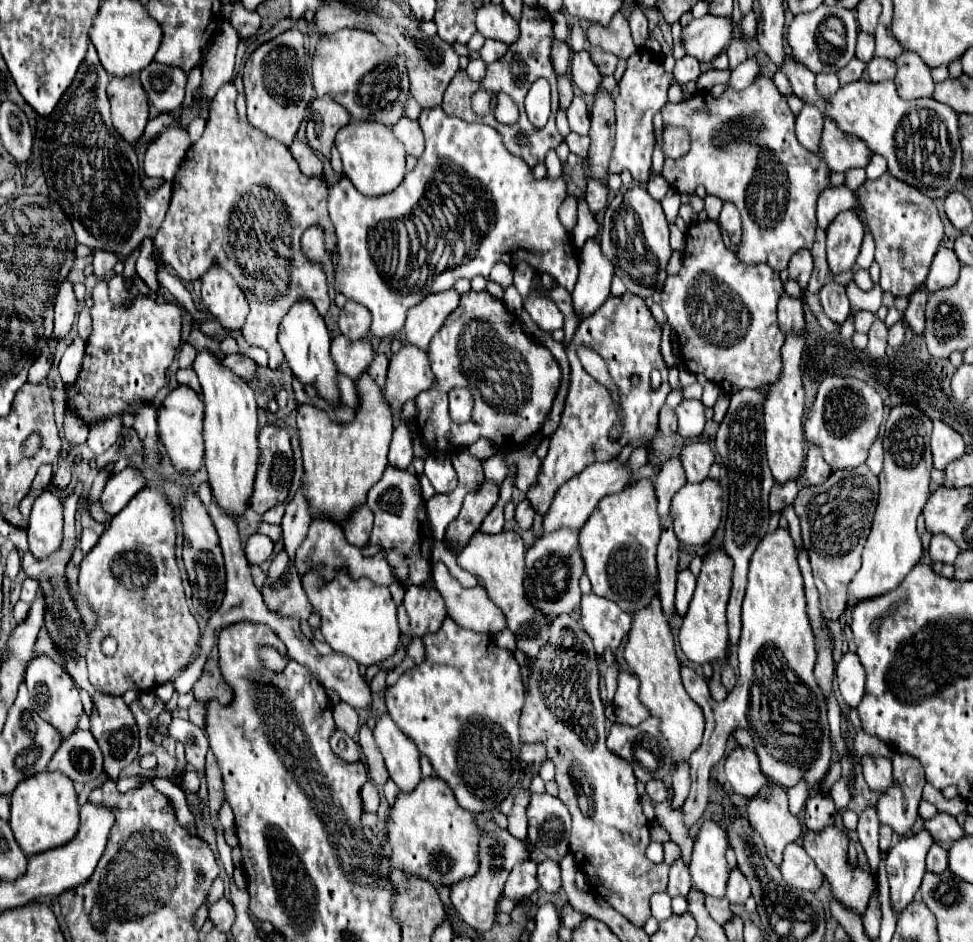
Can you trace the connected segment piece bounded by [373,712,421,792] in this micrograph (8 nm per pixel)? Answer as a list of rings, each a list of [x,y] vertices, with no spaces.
[[[383,712],[377,718],[373,738],[377,742],[379,752],[383,754],[389,776],[397,784],[399,790],[409,792],[421,780],[419,770],[419,750],[417,746],[397,728],[389,712]]]

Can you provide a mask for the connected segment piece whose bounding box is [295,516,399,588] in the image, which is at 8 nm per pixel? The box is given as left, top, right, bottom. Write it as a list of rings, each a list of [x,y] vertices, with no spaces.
[[[321,516],[311,518],[309,532],[307,532],[305,540],[301,542],[301,546],[297,548],[297,554],[295,554],[295,566],[297,566],[299,574],[303,574],[303,572],[307,572],[307,570],[311,570],[311,568],[315,568],[319,564],[325,566],[325,570],[323,570],[323,578],[325,580],[331,580],[333,578],[333,572],[339,566],[345,566],[353,578],[361,578],[363,576],[363,578],[369,578],[371,582],[375,582],[377,586],[387,586],[389,588],[391,584],[399,582],[397,576],[393,576],[393,570],[389,570],[389,562],[385,560],[385,554],[383,552],[379,552],[379,554],[375,554],[371,558],[363,556],[363,552],[357,546],[351,546],[345,540],[343,530],[341,530],[341,526],[337,522],[325,520]]]

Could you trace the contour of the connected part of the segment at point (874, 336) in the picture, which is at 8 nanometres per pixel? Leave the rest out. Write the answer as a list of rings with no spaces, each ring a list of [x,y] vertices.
[[[875,318],[871,330],[869,330],[869,346],[867,346],[869,354],[873,360],[883,360],[885,358],[885,350],[887,350],[887,328],[885,324]]]

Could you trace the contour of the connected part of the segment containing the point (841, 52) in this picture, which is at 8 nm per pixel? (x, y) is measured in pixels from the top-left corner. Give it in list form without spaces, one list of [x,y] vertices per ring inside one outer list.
[[[821,4],[813,12],[797,14],[789,26],[787,42],[791,46],[791,56],[817,72],[839,72],[845,64],[855,58],[855,42],[857,42],[859,24],[857,18],[845,8],[831,8]]]

